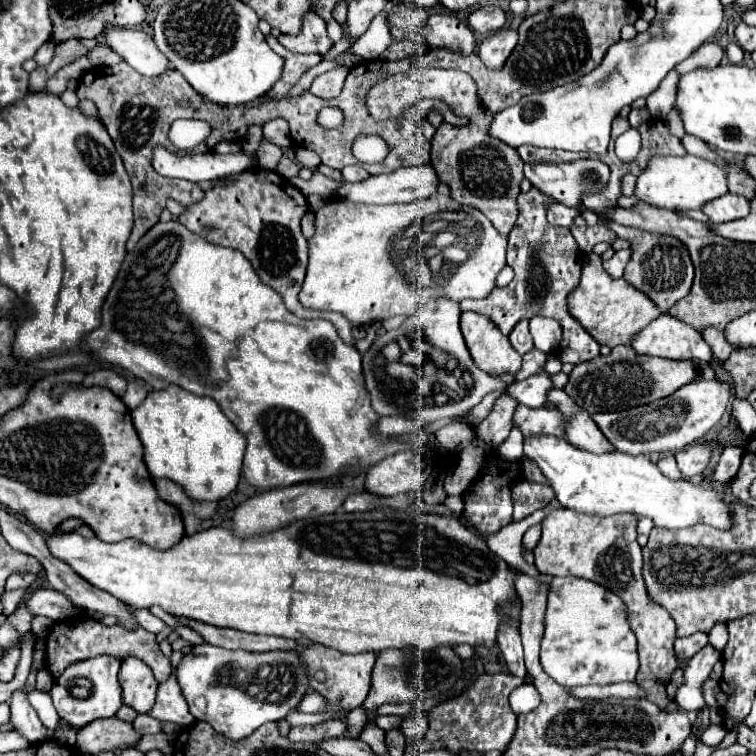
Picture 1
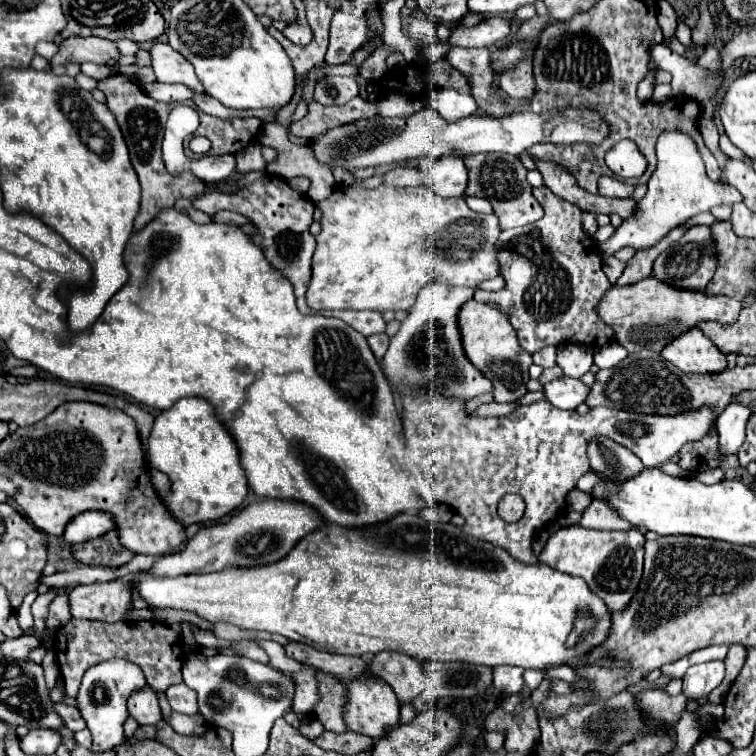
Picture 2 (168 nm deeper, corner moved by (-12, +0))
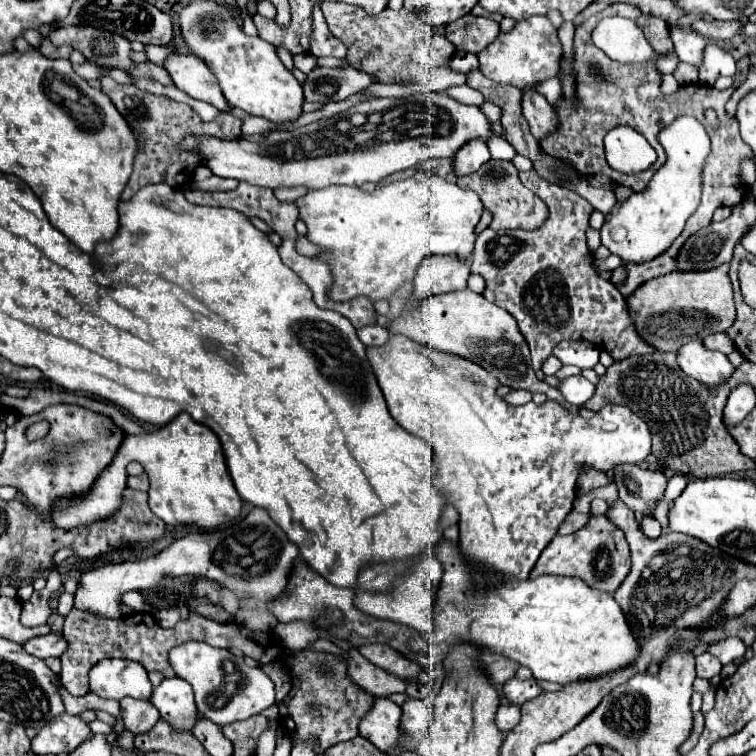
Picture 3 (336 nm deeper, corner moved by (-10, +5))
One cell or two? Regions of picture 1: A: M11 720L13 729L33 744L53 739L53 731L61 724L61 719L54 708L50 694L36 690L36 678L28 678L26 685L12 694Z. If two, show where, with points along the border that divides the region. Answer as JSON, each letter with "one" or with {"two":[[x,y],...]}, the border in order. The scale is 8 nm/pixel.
{"A":{"two":[[35,690],[28,695],[29,704],[35,710],[39,720],[52,731]]}}

